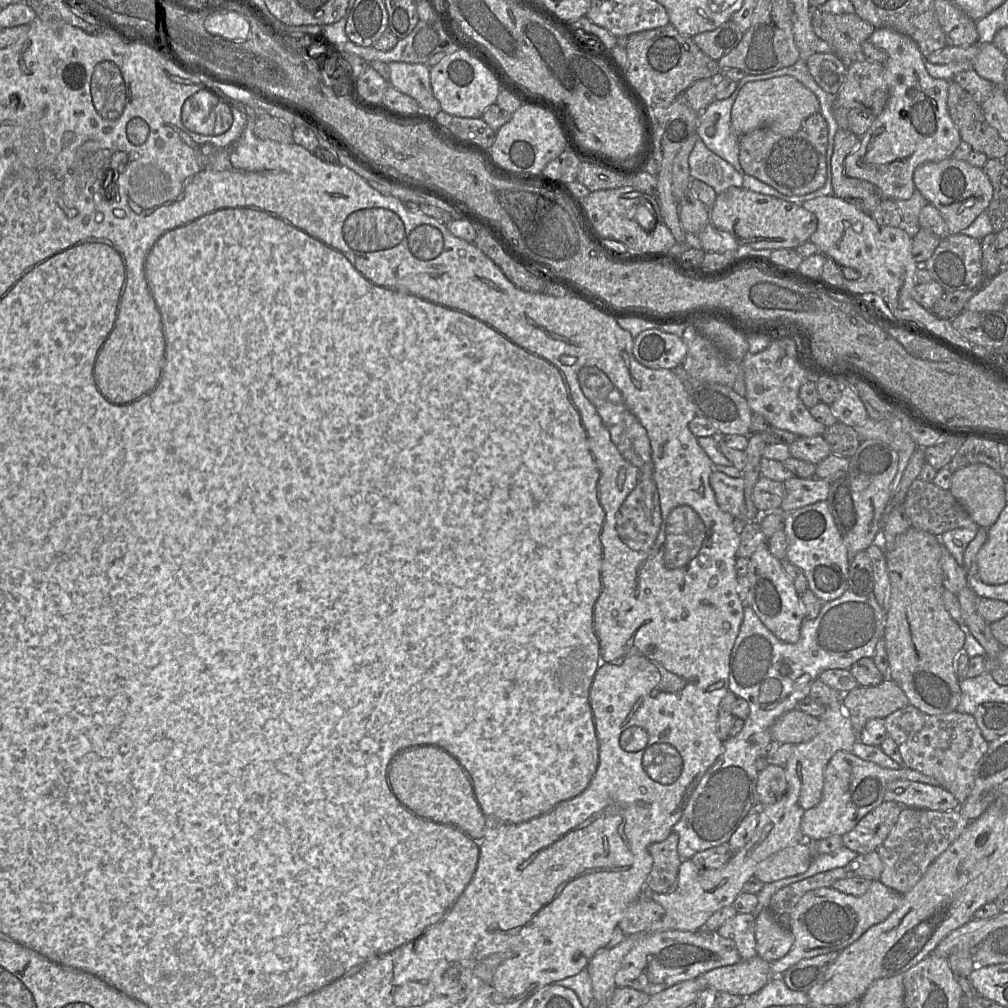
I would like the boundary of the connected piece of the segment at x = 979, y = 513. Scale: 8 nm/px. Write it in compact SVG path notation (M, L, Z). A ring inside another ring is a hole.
M971 464L952 473L949 492L979 527L988 529L1007 504L1005 481L988 465Z

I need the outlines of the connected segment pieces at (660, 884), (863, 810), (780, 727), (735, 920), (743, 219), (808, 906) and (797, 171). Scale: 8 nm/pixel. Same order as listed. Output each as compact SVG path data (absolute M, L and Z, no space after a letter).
M672 831L665 840L649 846L653 865L647 876L645 889L658 894L671 893L676 889L682 863L677 852L678 841L679 836Z
M837 751L825 767L820 802L806 810L801 818L800 828L804 840L817 841L848 833L865 815L884 802L886 785L894 780L909 780L940 786L936 779L910 768L883 768L873 762L860 759L852 752Z
M798 709L779 717L770 729L772 742L794 745L810 741L819 730L819 719Z
M737 913L717 929L717 933L734 941L741 959L749 959L757 955L755 939L755 922L753 914Z
M730 187L717 195L710 209L710 223L729 233L741 248L776 250L800 246L817 229L816 216L802 205L763 195L742 187Z
M878 880L872 881L868 890L859 896L839 892L832 887L807 892L795 905L790 916L790 930L794 936L793 946L784 957L770 963L771 978L781 976L803 959L845 949L871 926L884 921L898 907L901 898L901 894Z
M820 113L806 118L793 136L782 136L759 128L739 137L739 163L746 175L787 196L804 196L826 182L828 125Z

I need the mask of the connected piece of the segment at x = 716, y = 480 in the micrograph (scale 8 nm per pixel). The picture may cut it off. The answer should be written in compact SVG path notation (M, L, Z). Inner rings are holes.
M713 471L709 478L719 507L736 520L744 517L744 479L733 478L721 471Z

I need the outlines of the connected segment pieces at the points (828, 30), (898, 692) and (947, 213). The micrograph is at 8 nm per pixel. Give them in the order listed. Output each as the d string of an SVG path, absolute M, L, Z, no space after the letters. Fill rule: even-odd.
M812 8L812 27L817 37L827 42L846 64L862 58L861 47L875 27L856 14L831 14Z
M884 679L877 686L857 686L843 694L841 703L853 729L859 734L868 720L884 719L909 705L909 700L895 682Z
M953 157L921 164L914 171L913 181L915 189L923 195L928 204L939 211L949 235L967 229L982 212L987 210L993 196L992 185L982 168Z

